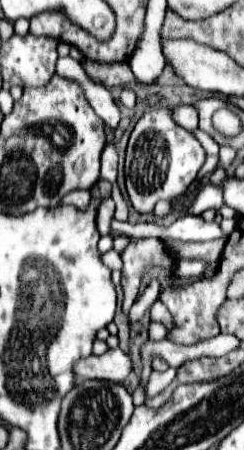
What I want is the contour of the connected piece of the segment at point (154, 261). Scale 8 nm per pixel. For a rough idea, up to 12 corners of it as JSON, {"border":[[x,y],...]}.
{"border":[[160,239],[130,241],[120,257],[128,315],[148,265],[172,267]]}

